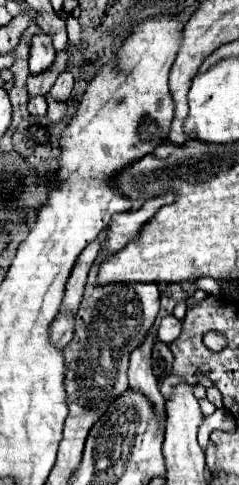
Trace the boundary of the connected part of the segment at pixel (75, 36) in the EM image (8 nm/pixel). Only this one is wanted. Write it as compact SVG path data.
M75 16L67 18L67 36L69 36L69 42L73 46L81 44L81 28L79 28L79 22L77 22Z

